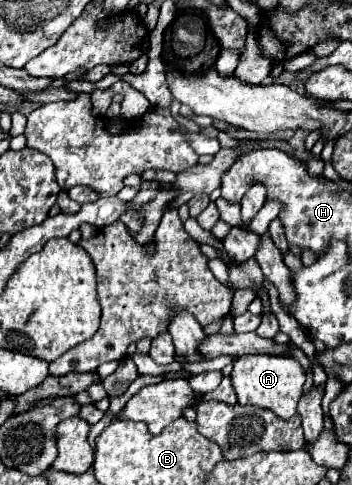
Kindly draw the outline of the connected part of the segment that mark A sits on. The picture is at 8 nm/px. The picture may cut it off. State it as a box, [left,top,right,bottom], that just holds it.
[230,354,306,420]

